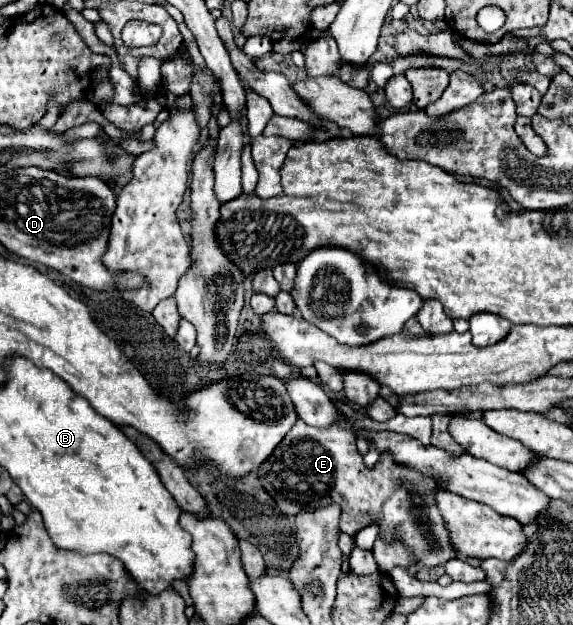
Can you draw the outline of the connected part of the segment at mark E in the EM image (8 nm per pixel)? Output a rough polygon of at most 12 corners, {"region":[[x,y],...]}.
{"region":[[298,418],[258,480],[282,514],[338,504],[420,560],[456,556],[428,476]]}

